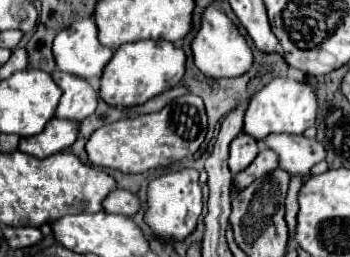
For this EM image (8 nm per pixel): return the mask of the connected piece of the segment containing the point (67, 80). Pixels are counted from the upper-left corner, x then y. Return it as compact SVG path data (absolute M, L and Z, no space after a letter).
M55 70L51 76L63 90L55 118L67 118L67 120L81 122L95 112L99 98L97 98L97 90L93 90L93 86L87 80L61 72L61 70Z

